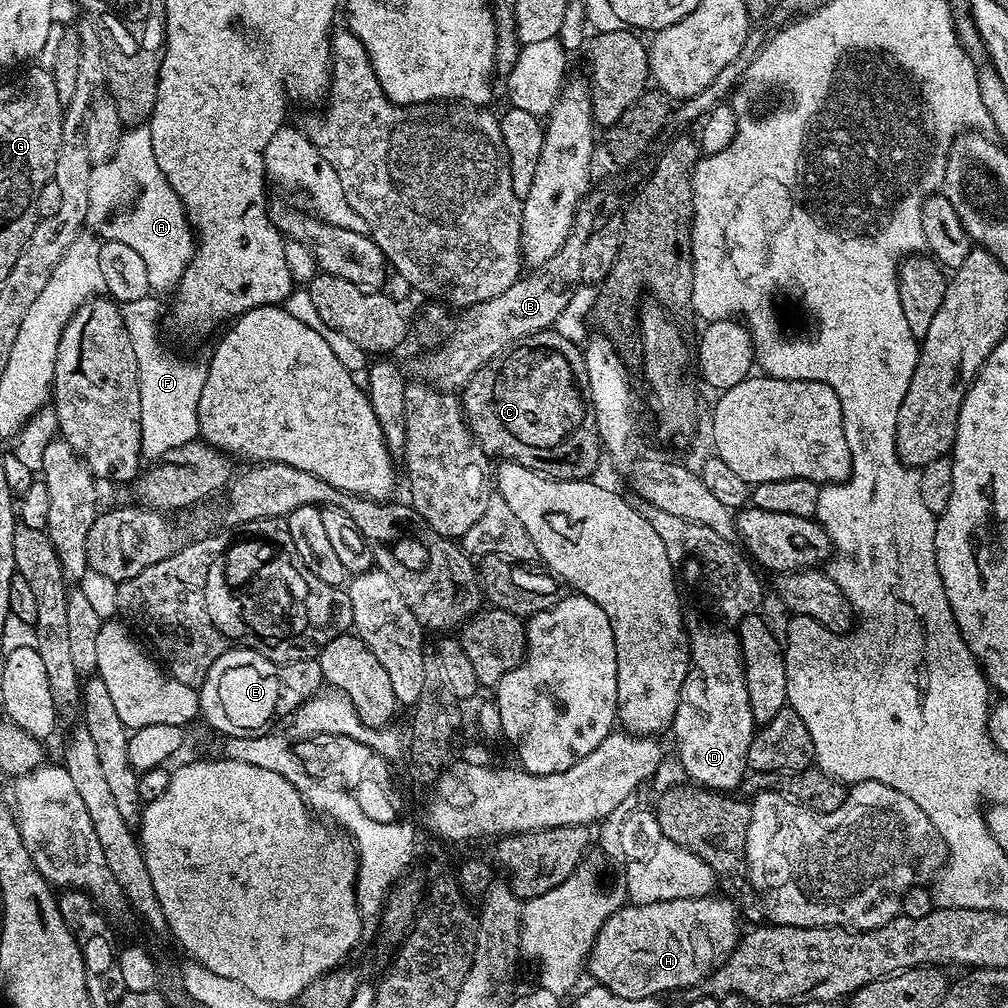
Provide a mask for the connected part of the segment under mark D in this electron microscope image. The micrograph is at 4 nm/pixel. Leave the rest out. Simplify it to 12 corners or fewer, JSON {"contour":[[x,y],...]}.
{"contour":[[686,624],[672,719],[693,785],[743,785],[758,727],[740,637]]}

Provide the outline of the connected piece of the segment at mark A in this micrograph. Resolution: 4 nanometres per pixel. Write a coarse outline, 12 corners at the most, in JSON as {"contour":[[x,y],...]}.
{"contour":[[147,123],[92,165],[87,227],[173,287],[197,233]]}

